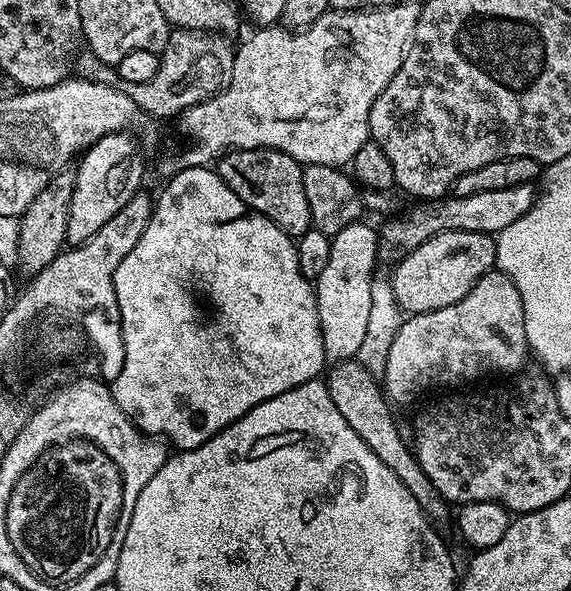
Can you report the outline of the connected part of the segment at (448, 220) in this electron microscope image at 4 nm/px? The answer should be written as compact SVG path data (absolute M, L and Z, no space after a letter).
M533 183L515 185L511 189L495 189L488 193L471 193L471 197L459 197L450 194L448 197L421 201L410 209L406 215L393 219L385 228L380 228L379 239L382 244L390 243L398 247L398 252L412 251L423 241L427 241L440 231L475 231L479 230L488 235L496 236L497 232L507 229L507 225L519 221L527 209L533 207L538 192Z

